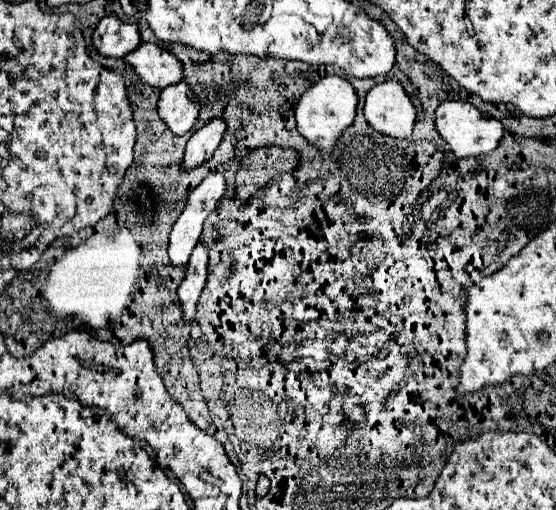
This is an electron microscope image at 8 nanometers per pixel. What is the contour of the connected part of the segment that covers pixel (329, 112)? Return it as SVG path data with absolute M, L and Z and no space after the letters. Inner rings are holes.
M324 76L300 96L300 102L296 106L298 130L312 146L330 152L340 134L344 132L344 128L350 126L350 122L354 122L356 104L358 104L358 94L348 80L340 76Z

